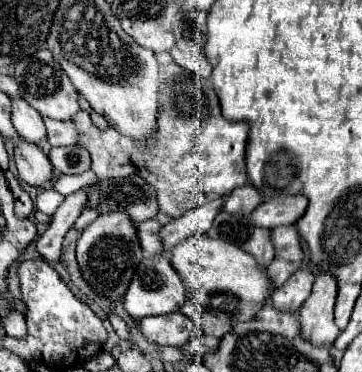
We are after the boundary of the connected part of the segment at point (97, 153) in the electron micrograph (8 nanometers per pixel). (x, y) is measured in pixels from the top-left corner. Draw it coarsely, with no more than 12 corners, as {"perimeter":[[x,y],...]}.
{"perimeter":[[166,73],[160,143],[138,149],[84,111],[100,181],[140,173],[180,217],[246,185],[246,121],[206,77]]}

